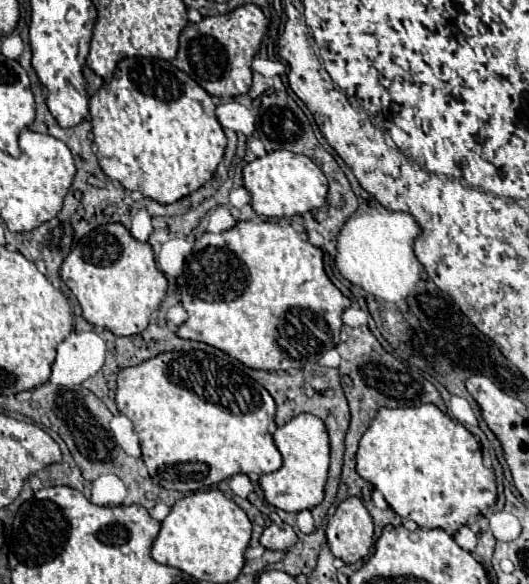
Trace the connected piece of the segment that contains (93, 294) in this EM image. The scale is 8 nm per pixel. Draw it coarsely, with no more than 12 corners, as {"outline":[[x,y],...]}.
{"outline":[[101,225],[63,261],[83,317],[143,333],[167,279],[151,245]]}

